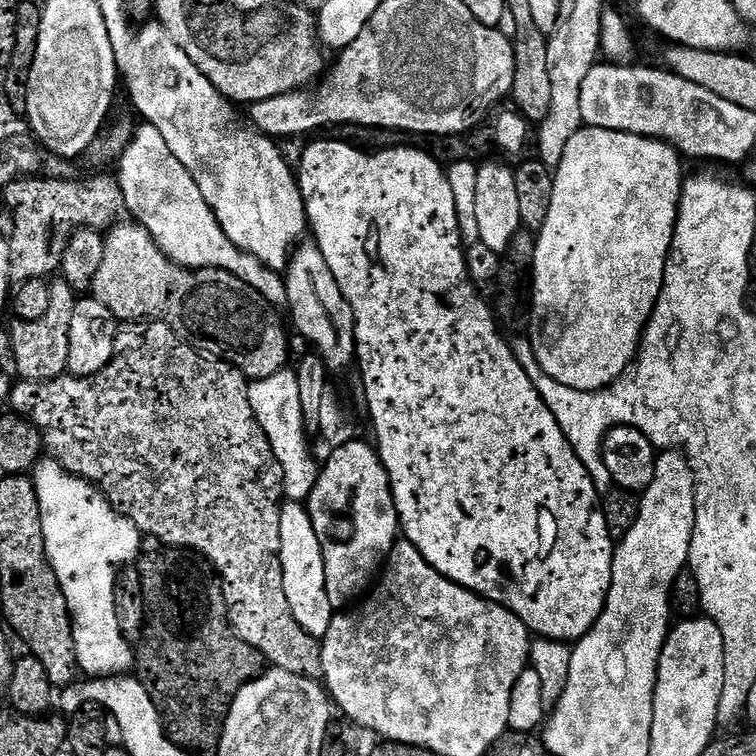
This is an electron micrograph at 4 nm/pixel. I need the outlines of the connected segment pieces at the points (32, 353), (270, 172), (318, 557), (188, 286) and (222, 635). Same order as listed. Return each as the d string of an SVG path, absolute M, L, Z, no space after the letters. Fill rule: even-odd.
M66 279L58 280L51 283L50 305L45 314L32 322L19 319L12 328L14 360L18 368L18 376L25 380L53 380L68 369L70 325L78 296Z
M160 22L146 25L141 32L128 32L125 34L124 48L122 44L122 76L123 79L124 76L128 79L128 92L132 95L133 106L145 116L144 120L147 121L149 125L156 125L159 133L166 138L166 144L170 146L170 150L173 154L186 166L186 170L190 170L190 174L198 182L202 194L214 210L221 226L223 226L225 234L229 236L239 248L243 249L244 252L249 252L252 256L257 256L265 268L273 272L283 273L285 269L287 269L298 245L305 239L310 225L308 222L308 210L304 207L304 195L300 193L297 173L294 171L293 165L291 168L291 166L288 165L287 158L280 153L280 148L276 145L279 143L277 143L273 137L266 136L263 132L257 132L255 127L249 126L247 123L244 125L239 124L236 120L232 120L233 101L222 95L221 92L213 86L210 82L210 78L194 64L190 54L182 48L179 41L177 41Z
M288 502L283 505L282 546L280 561L284 570L286 600L292 613L311 636L322 638L330 630L334 609L326 588L326 562L324 542L312 521L312 514L303 503Z
M117 222L107 229L104 241L106 258L102 258L102 266L98 269L90 289L91 295L103 302L116 315L117 321L124 322L134 319L135 316L148 316L144 318L167 322L177 332L193 341L200 342L200 339L204 339L206 343L213 344L217 348L215 351L223 359L239 368L252 382L269 378L270 374L283 369L289 363L289 329L286 327L285 317L283 320L276 313L279 312L277 305L271 304L262 293L254 290L254 286L238 278L233 272L223 272L220 268L196 271L173 260L156 245L156 239L144 229L143 224L124 223Z
M159 538L153 541L143 549L146 562L142 568L147 576L146 598L150 598L154 616L150 627L143 633L138 664L142 666L142 676L152 676L151 684L156 684L156 702L164 708L162 716L168 716L166 720L172 724L172 732L178 734L179 743L189 750L197 748L200 752L211 753L220 747L234 698L238 698L240 691L265 671L266 657L240 639L230 627L226 588L212 563L187 548L177 548Z

